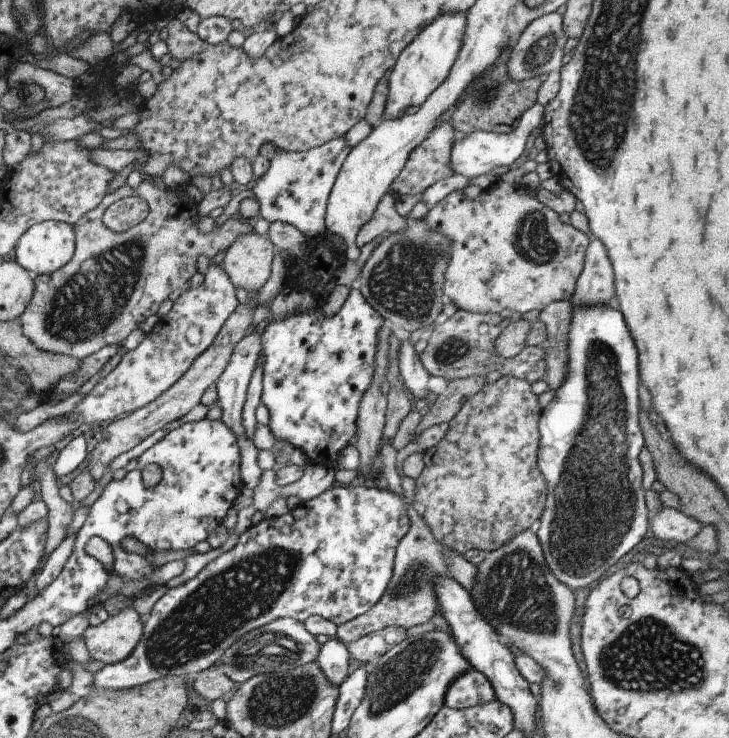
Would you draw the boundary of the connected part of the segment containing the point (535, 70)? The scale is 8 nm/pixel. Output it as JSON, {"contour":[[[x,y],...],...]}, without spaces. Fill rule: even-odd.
{"contour":[[[557,11],[533,20],[522,32],[517,43],[513,46],[507,61],[507,73],[515,83],[530,79],[546,78],[550,72],[561,70],[564,58],[564,44],[567,36],[564,34],[563,16]]]}

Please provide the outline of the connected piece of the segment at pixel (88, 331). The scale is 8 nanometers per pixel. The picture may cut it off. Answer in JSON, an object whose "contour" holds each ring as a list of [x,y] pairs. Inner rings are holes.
{"contour":[[[144,178],[144,180],[140,183],[138,188],[132,189],[127,184],[121,187],[119,190],[114,192],[113,194],[107,194],[102,202],[96,208],[89,210],[85,215],[82,215],[82,218],[73,224],[73,229],[75,232],[75,251],[70,259],[68,264],[62,266],[58,270],[55,270],[52,274],[47,275],[35,275],[35,287],[34,292],[30,301],[30,304],[26,307],[26,310],[19,316],[18,320],[20,321],[20,325],[24,334],[36,345],[38,348],[45,350],[46,352],[53,352],[63,355],[68,355],[75,358],[87,357],[92,353],[98,352],[101,348],[104,348],[108,345],[120,345],[124,343],[124,340],[134,330],[134,328],[138,328],[146,318],[150,318],[150,316],[154,316],[156,312],[158,312],[158,308],[160,308],[160,304],[164,302],[164,300],[168,300],[168,298],[174,298],[179,292],[182,292],[187,289],[188,281],[194,274],[196,274],[196,262],[198,262],[198,256],[200,254],[204,254],[208,258],[212,259],[220,250],[224,250],[228,248],[234,240],[236,240],[237,236],[241,234],[249,233],[250,231],[254,231],[253,221],[247,221],[245,219],[237,216],[236,218],[232,217],[228,219],[221,228],[218,230],[212,230],[208,234],[201,234],[198,232],[197,223],[199,222],[199,215],[197,211],[197,204],[190,201],[187,196],[186,187],[180,187],[177,190],[173,190],[173,194],[168,194],[168,190],[171,188],[158,188],[154,182],[149,182],[151,178]],[[128,196],[141,196],[142,200],[146,200],[149,206],[148,215],[142,222],[132,226],[128,230],[124,232],[116,232],[112,231],[110,228],[104,225],[102,221],[102,216],[104,216],[104,212],[110,204],[114,204],[114,202],[118,202],[118,200],[122,200],[122,197],[128,198]]]}

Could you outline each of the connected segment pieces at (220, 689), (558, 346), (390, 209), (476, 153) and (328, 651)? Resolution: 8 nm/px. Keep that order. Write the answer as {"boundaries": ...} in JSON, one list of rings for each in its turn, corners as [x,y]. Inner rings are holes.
{"boundaries":[[[[214,664],[191,679],[192,688],[206,700],[213,701],[217,698],[228,698],[237,687],[237,683],[228,678],[228,675],[222,667]]],[[[556,301],[546,306],[539,316],[547,330],[547,339],[542,344],[547,362],[544,380],[555,391],[564,384],[569,371],[569,328],[573,314],[571,301]]],[[[391,192],[382,196],[382,200],[378,202],[376,212],[372,214],[372,218],[356,234],[356,247],[358,249],[385,232],[393,233],[407,228],[408,219],[398,214],[395,202],[396,199]]],[[[534,104],[532,108],[525,110],[519,119],[518,126],[511,133],[495,133],[492,131],[477,130],[462,138],[454,139],[451,148],[450,164],[454,174],[462,174],[474,178],[481,174],[488,174],[497,166],[511,165],[524,152],[528,136],[534,128],[542,125],[545,106]]],[[[330,638],[321,646],[321,651],[315,660],[324,676],[338,688],[348,678],[350,654],[347,647],[342,641]]]]}

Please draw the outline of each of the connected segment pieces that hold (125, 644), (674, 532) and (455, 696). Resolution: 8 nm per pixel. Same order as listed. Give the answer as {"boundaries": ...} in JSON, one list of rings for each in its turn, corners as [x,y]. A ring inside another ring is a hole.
{"boundaries":[[[[127,607],[98,626],[89,625],[82,638],[92,659],[111,665],[132,654],[142,638],[143,625],[138,612]]],[[[664,507],[653,519],[651,529],[660,539],[686,543],[692,540],[702,530],[702,527],[703,524],[694,517],[689,517],[682,511]]],[[[474,669],[458,677],[449,686],[445,705],[453,709],[467,709],[492,702],[496,699],[492,683],[484,674]]]]}

